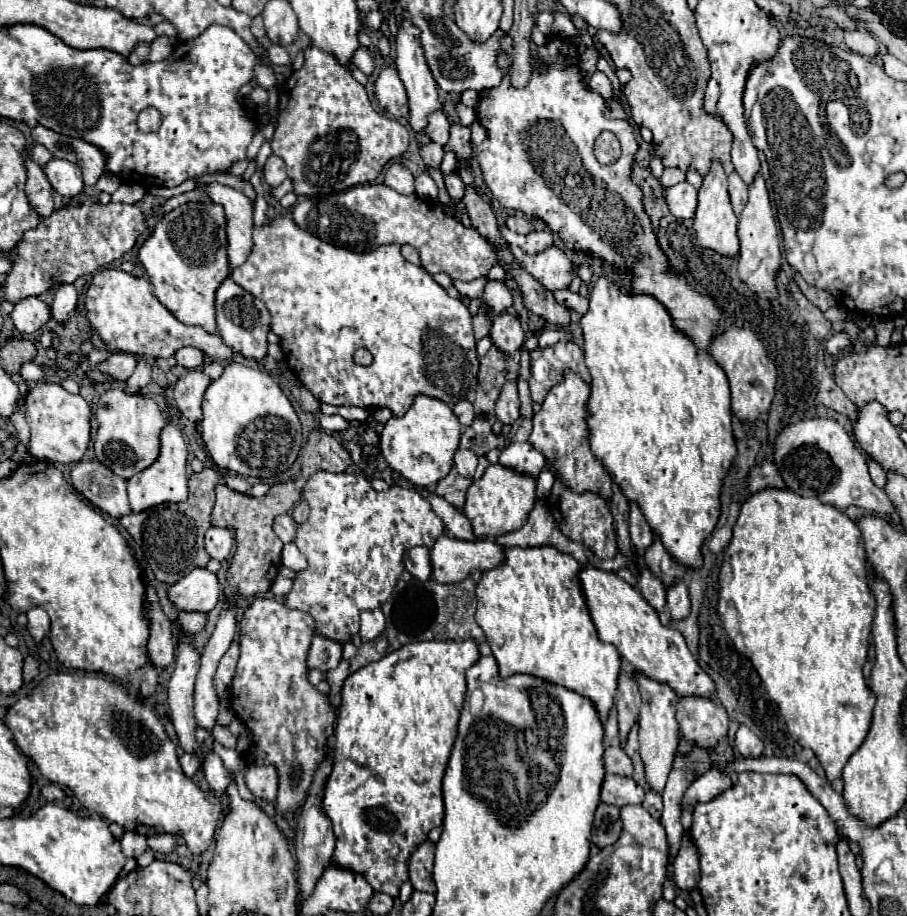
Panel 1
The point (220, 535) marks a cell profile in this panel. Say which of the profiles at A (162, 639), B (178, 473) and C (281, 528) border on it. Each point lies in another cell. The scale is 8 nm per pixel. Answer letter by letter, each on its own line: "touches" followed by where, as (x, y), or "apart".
A: apart
B: apart
C: apart

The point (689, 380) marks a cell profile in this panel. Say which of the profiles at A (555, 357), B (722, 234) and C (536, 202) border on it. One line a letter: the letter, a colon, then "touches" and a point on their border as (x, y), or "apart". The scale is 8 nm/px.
A: touches (585, 363)
B: apart
C: touches (671, 317)

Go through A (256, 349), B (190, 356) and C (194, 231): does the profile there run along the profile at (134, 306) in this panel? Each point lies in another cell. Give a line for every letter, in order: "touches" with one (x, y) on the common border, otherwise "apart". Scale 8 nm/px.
A: touches (227, 344)
B: touches (194, 347)
C: touches (173, 314)

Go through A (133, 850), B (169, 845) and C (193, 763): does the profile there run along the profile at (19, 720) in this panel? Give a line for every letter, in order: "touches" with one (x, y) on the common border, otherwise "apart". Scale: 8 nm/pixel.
A: touches (137, 832)
B: touches (160, 834)
C: touches (181, 767)

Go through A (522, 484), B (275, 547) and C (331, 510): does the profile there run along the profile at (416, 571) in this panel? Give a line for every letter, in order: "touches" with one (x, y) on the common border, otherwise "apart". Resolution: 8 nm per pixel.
A: apart
B: apart
C: touches (410, 548)

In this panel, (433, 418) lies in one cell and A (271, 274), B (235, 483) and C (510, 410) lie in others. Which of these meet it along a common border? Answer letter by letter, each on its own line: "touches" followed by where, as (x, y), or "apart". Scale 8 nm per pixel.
A: touches (424, 395)
B: apart
C: apart

